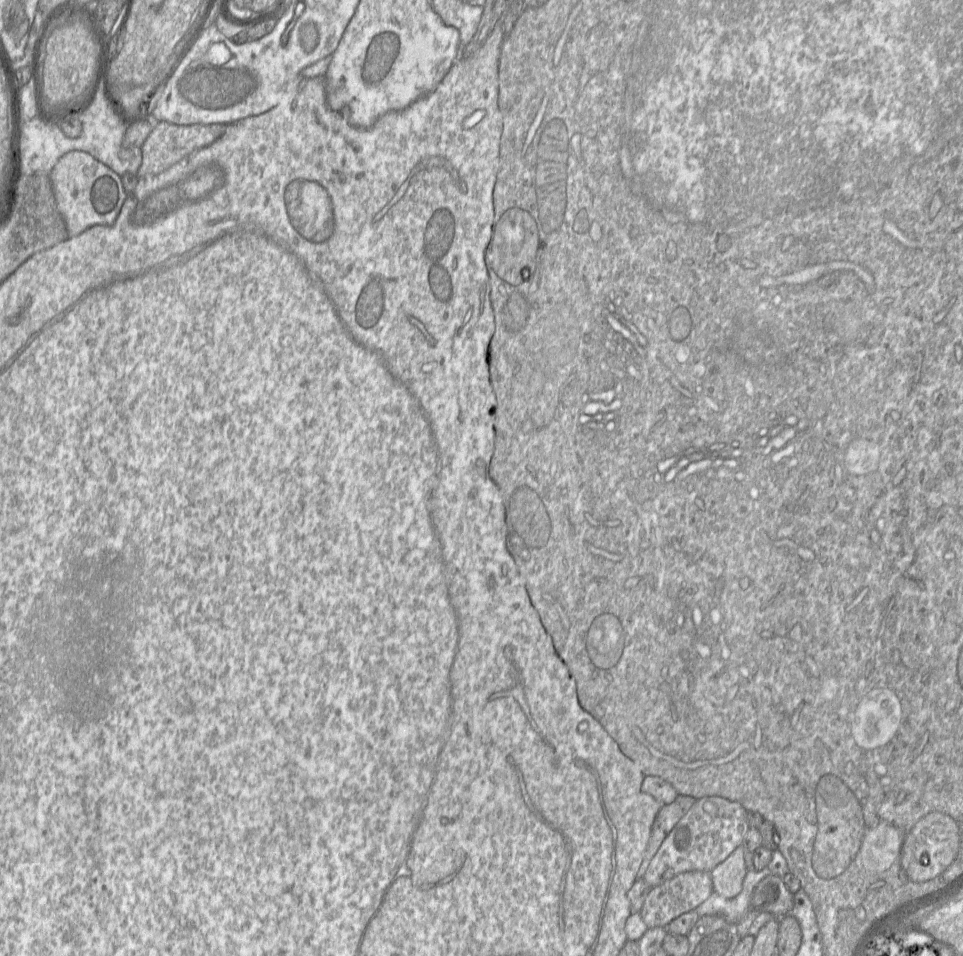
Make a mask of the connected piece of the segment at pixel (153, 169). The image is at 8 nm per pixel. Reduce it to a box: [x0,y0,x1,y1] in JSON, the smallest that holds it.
[136,121,226,178]

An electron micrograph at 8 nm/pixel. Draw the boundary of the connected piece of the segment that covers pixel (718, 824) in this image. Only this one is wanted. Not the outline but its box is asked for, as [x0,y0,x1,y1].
[644,796,749,888]

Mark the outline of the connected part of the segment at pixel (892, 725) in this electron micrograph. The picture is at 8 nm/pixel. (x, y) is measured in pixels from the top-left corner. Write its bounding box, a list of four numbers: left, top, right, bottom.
[851,689,902,749]

